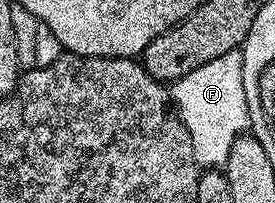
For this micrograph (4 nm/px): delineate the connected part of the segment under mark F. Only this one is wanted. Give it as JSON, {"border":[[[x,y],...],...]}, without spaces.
{"border":[[[226,51],[210,63],[202,63],[190,75],[171,82],[170,101],[174,112],[192,140],[197,166],[223,167],[228,162],[234,139],[249,128],[246,87],[242,87],[242,52]]]}

